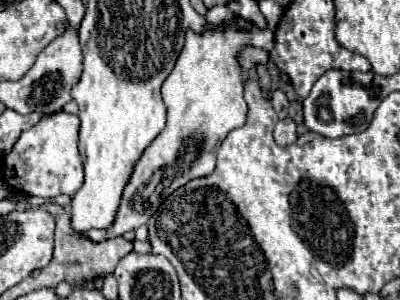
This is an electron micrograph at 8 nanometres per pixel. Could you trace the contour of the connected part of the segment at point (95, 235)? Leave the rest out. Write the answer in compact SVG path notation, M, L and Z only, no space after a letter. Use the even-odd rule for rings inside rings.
M234 16L228 24L220 26L208 24L206 32L202 34L196 34L190 28L186 30L184 48L170 76L162 84L162 100L168 118L166 128L154 138L138 160L134 174L124 188L116 222L108 230L90 230L84 236L100 242L104 238L116 238L128 230L136 230L148 222L148 218L176 188L184 186L192 178L212 174L222 140L228 136L228 132L246 124L248 106L244 100L244 76L238 64L238 54L248 44L272 50L274 32L260 30L242 16Z

